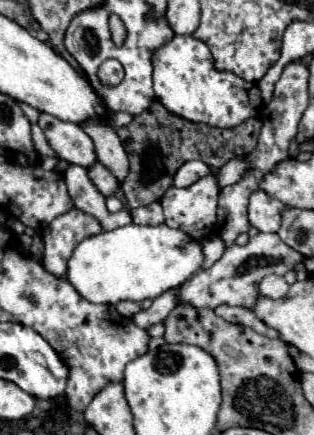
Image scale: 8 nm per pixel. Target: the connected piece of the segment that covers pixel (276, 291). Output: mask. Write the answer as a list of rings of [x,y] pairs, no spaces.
[[[277,274],[265,276],[259,284],[259,292],[269,298],[283,298],[287,294],[287,290],[289,290],[289,284],[285,282],[283,276],[277,276]]]

